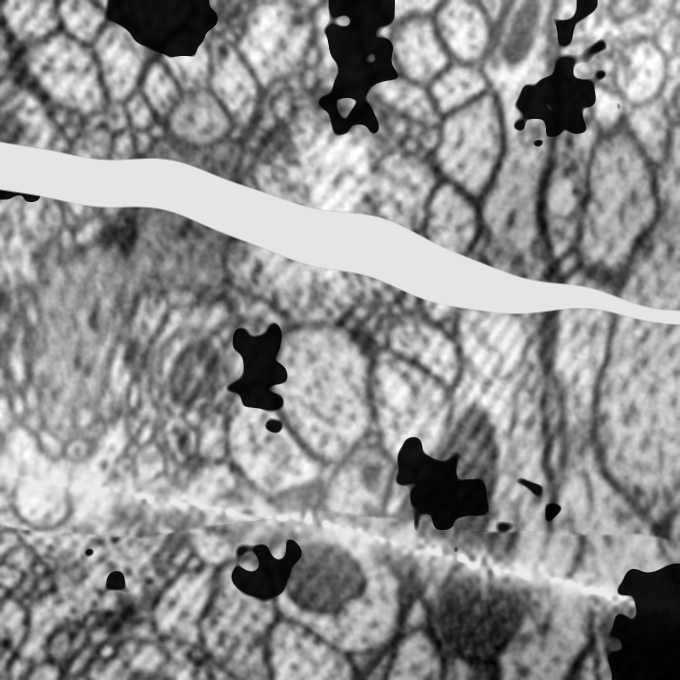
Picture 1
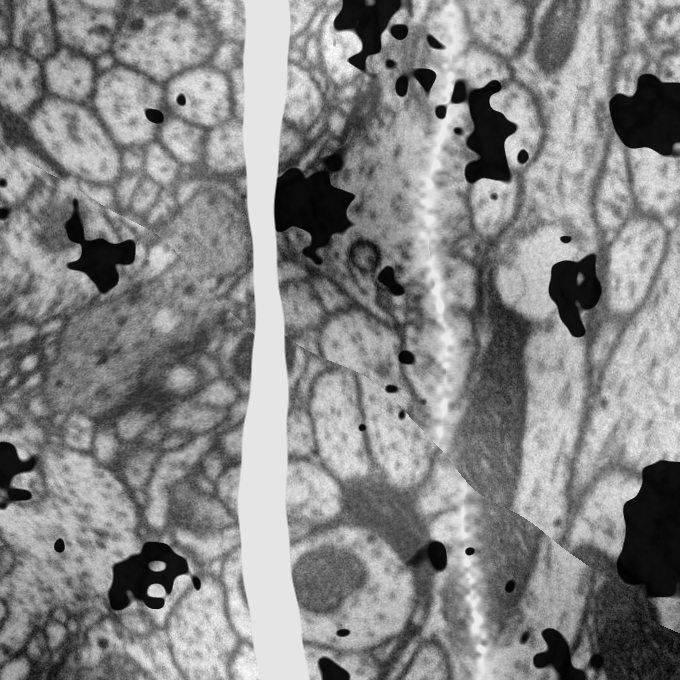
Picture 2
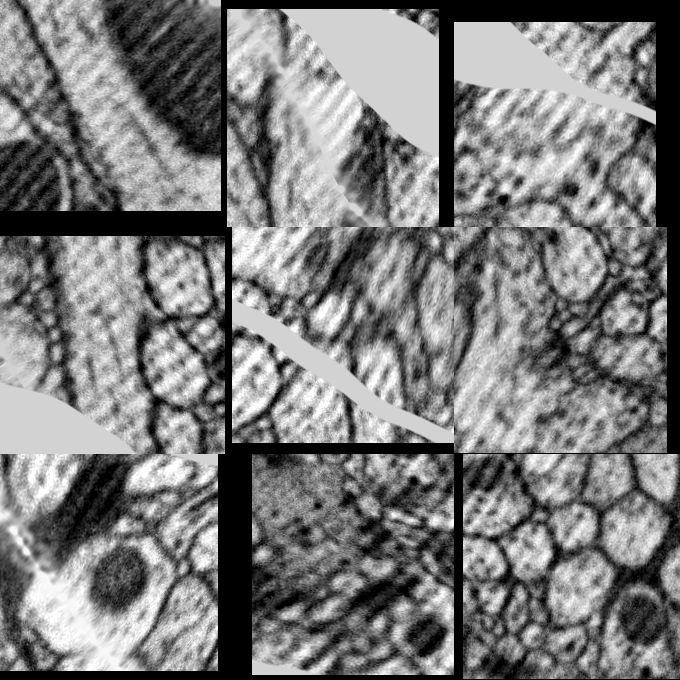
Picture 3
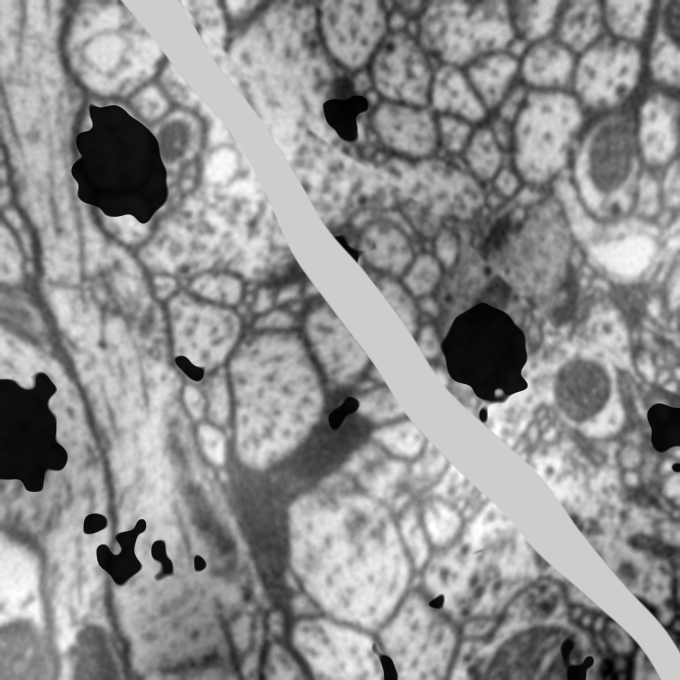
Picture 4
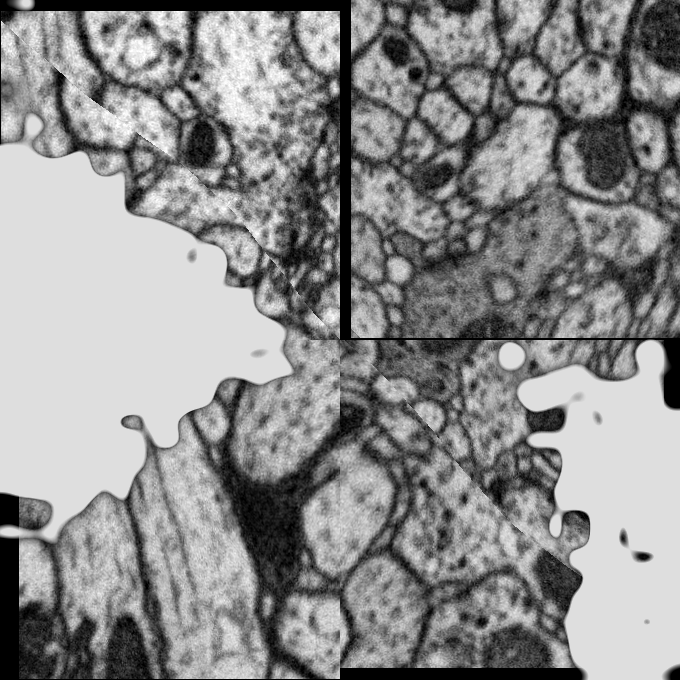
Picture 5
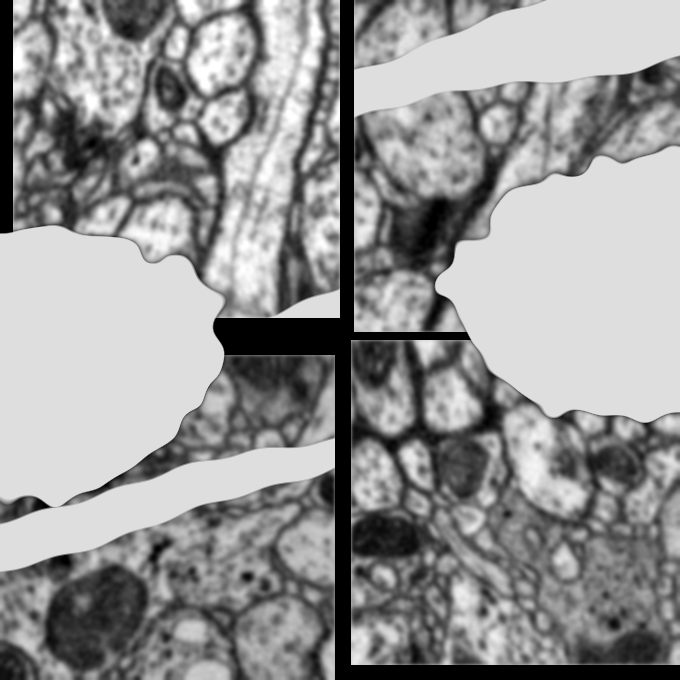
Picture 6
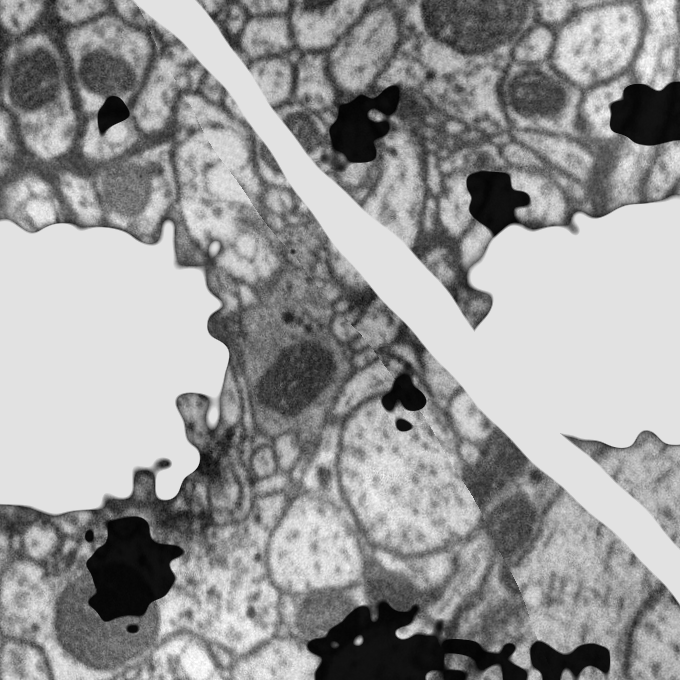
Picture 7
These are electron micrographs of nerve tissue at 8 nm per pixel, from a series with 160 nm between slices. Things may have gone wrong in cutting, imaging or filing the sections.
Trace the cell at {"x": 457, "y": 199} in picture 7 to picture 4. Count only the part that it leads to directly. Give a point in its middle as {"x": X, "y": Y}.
{"x": 219, "y": 288}

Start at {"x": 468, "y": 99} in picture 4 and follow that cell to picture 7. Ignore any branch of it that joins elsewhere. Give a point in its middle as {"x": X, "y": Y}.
{"x": 270, "y": 81}

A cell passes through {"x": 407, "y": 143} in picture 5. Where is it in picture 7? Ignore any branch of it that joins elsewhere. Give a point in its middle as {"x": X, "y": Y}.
{"x": 314, "y": 88}

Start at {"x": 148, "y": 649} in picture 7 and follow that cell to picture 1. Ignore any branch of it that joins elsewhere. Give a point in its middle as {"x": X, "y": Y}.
{"x": 106, "y": 566}

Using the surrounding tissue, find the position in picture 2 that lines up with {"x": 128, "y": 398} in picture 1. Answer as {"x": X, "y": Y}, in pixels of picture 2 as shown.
{"x": 132, "y": 391}

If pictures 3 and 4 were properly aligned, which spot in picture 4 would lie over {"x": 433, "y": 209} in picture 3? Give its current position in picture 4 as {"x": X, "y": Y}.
{"x": 218, "y": 365}

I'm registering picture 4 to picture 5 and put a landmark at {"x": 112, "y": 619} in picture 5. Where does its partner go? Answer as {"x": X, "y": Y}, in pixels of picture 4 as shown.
{"x": 80, "y": 648}

